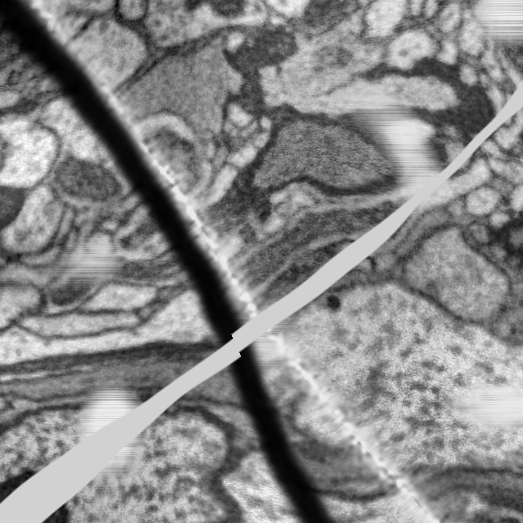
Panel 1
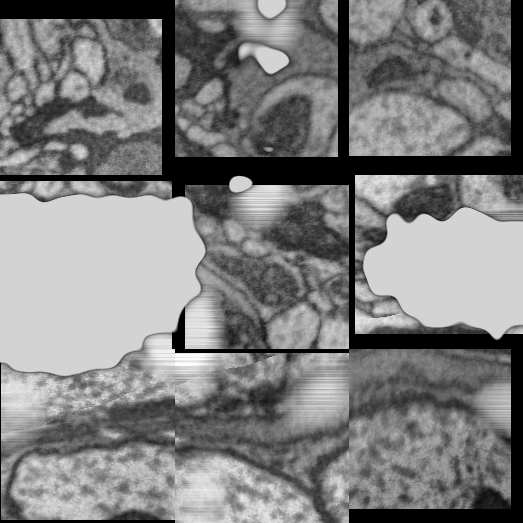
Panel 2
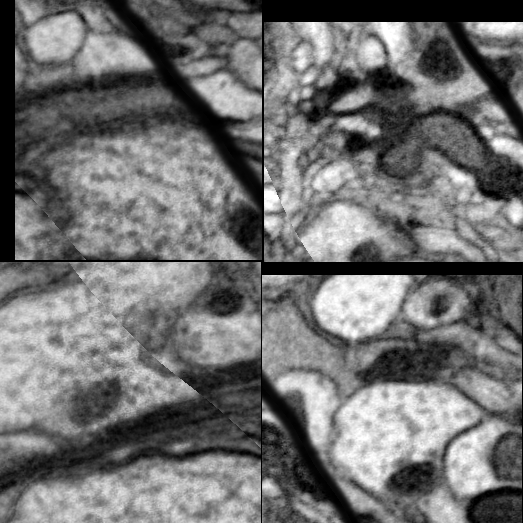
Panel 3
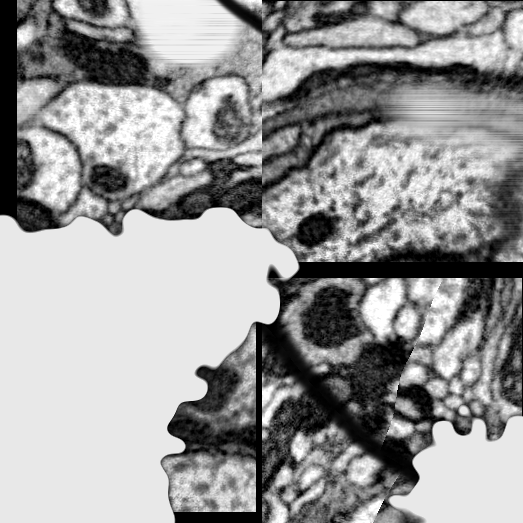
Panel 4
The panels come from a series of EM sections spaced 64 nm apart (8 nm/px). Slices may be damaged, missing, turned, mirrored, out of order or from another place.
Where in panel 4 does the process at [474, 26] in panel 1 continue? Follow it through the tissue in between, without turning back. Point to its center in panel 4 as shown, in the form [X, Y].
[469, 371]

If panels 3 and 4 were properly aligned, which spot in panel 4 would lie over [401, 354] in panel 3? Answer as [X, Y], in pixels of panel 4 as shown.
[125, 58]

